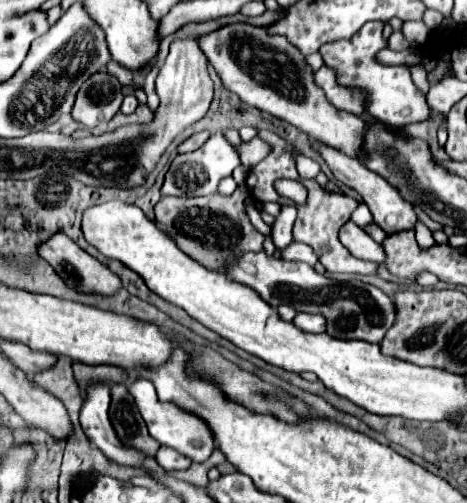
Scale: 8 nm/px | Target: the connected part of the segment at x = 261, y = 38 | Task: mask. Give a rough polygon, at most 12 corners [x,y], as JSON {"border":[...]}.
{"border":[[233,22],[197,44],[245,104],[361,156],[299,48]]}

